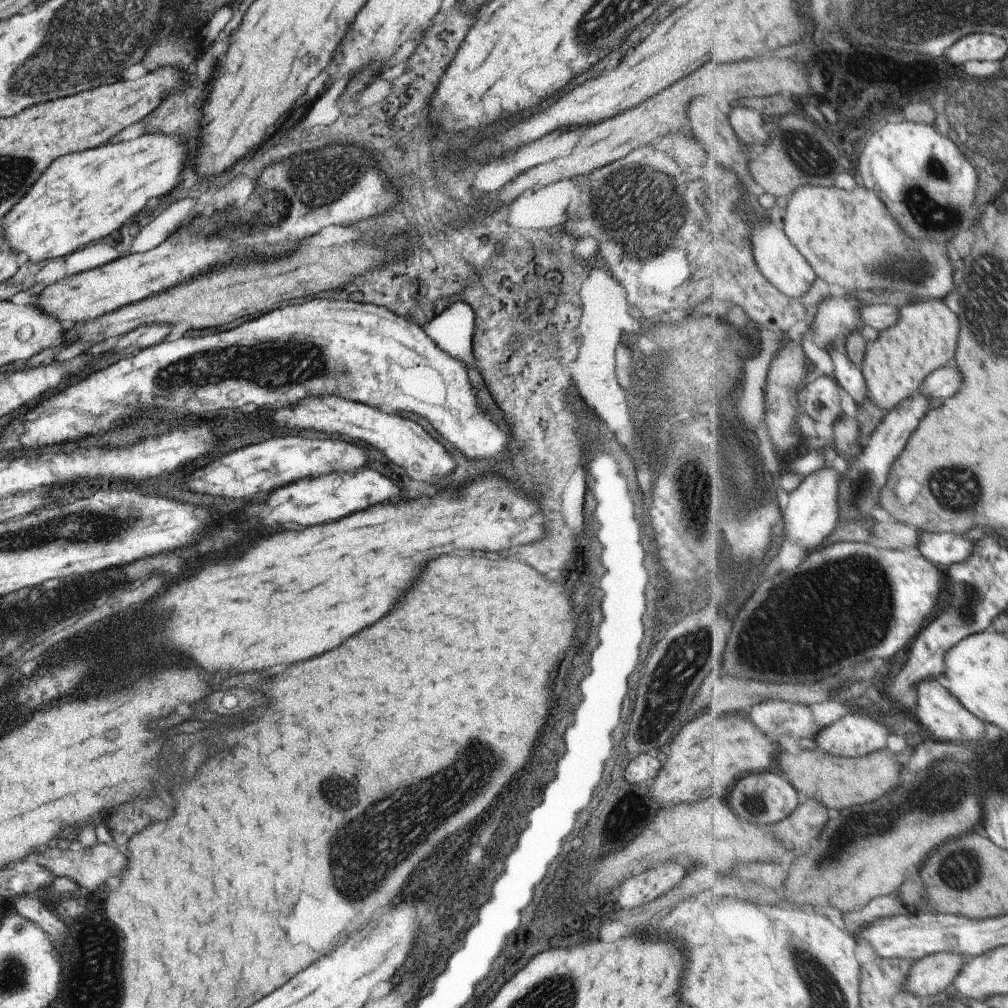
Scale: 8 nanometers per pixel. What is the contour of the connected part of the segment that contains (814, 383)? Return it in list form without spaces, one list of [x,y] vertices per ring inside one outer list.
[[[834,370],[831,374],[813,374],[810,376],[810,380],[807,386],[803,390],[803,394],[799,396],[801,400],[801,406],[813,416],[813,420],[824,422],[833,426],[841,416],[843,416],[843,396],[839,394],[841,392],[841,386],[838,380],[834,376]]]

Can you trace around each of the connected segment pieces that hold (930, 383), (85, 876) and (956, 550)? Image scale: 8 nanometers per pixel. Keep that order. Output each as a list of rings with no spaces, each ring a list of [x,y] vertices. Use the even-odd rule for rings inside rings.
[[[957,358],[953,360],[953,364],[955,362],[956,366],[947,365],[945,368],[940,368],[929,375],[920,392],[925,393],[933,400],[939,401],[945,401],[955,396],[965,384],[963,373],[957,366]]]
[[[73,841],[66,849],[45,848],[39,853],[31,854],[31,858],[27,859],[47,867],[47,870],[52,872],[55,877],[68,876],[72,878],[80,886],[82,892],[90,895],[99,886],[105,885],[107,880],[120,877],[120,874],[126,870],[126,858],[123,849],[117,847],[113,848],[113,846],[97,841],[95,846],[84,849],[79,843]]]
[[[923,531],[918,540],[919,552],[933,564],[948,568],[970,559],[977,541],[967,540],[955,533],[930,533]]]

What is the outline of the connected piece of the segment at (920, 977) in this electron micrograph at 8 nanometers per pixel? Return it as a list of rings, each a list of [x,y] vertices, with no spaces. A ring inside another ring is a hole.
[[[951,951],[924,956],[911,969],[908,989],[926,1000],[940,997],[954,984],[967,962],[969,957]]]

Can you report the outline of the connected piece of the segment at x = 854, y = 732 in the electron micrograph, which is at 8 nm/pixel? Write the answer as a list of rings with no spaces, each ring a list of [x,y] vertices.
[[[840,713],[838,721],[826,726],[809,747],[821,749],[838,757],[864,757],[887,749],[889,726],[877,722],[868,713],[847,715]]]

